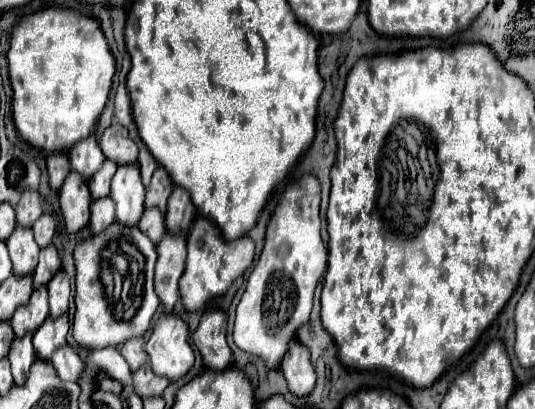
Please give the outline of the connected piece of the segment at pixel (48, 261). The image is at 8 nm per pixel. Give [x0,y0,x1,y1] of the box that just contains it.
[33,244,61,288]

